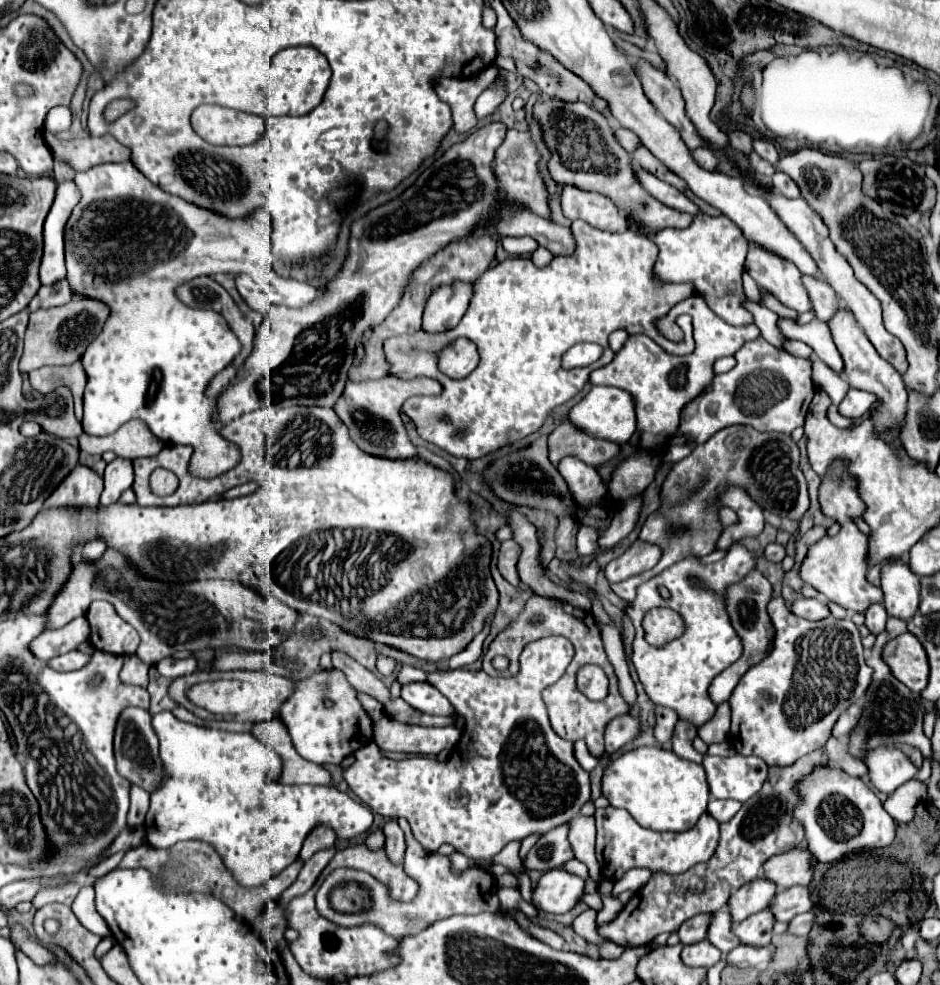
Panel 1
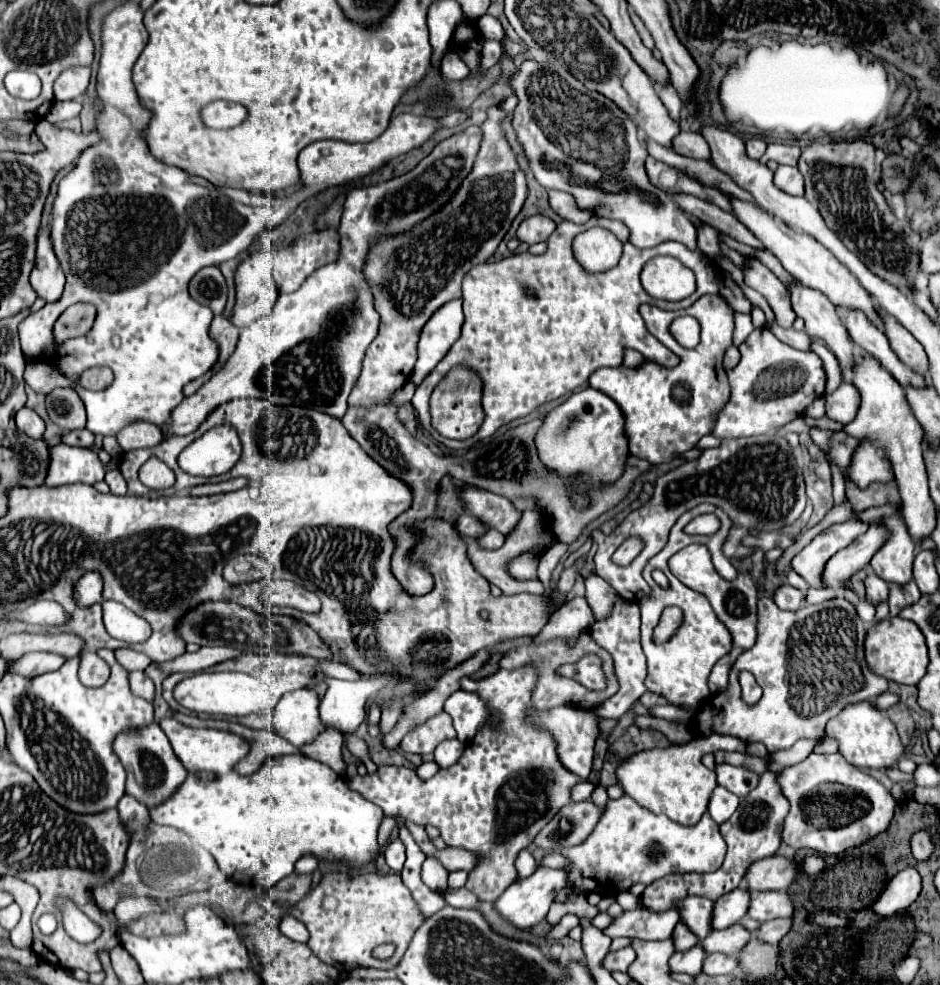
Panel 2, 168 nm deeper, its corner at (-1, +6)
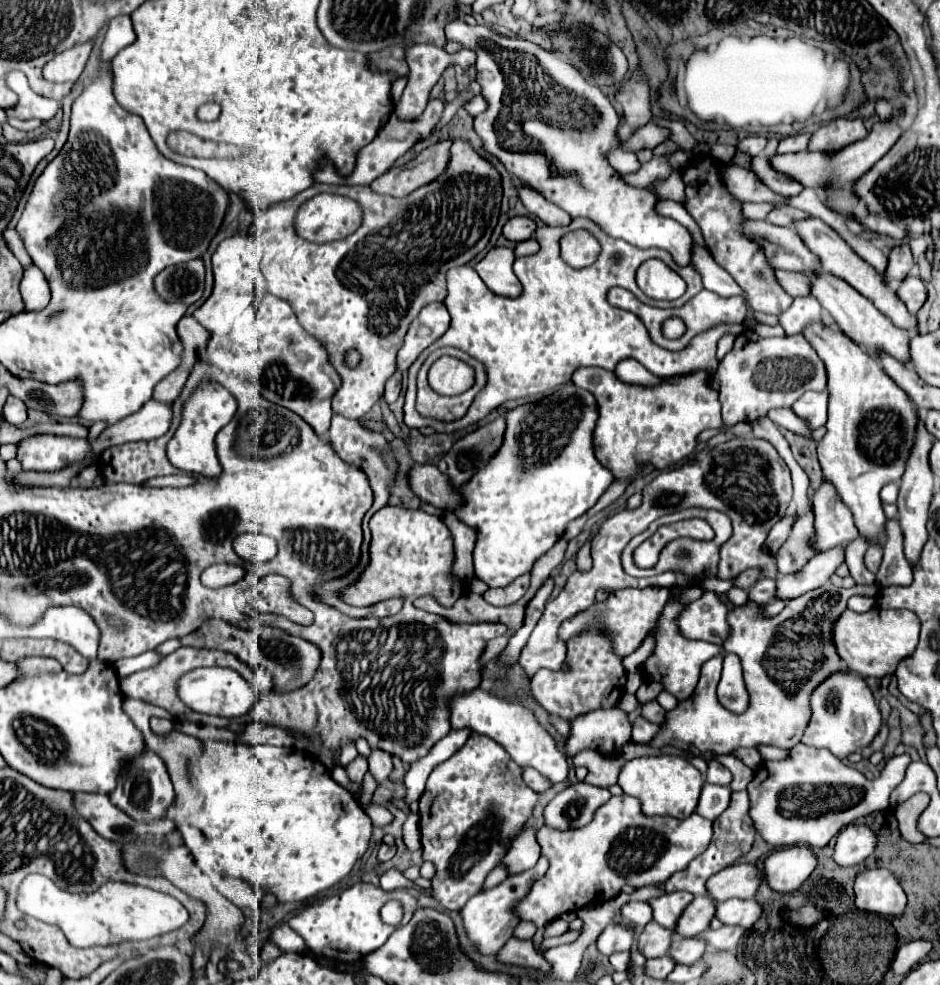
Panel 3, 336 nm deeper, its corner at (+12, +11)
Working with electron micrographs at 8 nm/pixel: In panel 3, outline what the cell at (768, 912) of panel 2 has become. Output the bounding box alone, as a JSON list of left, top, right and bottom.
[715,898,761,928]

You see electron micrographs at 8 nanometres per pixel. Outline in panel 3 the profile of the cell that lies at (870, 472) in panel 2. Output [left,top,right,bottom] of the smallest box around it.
[803,320,917,542]

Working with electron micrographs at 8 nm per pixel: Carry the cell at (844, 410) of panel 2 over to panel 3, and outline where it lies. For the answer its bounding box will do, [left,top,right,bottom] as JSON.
[791,390,829,430]

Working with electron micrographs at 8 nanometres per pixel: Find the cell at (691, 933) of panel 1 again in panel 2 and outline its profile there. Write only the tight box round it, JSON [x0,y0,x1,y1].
[672,921,698,951]

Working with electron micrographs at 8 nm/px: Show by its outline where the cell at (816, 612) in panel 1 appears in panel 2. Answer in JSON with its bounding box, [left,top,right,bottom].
[774,585,806,611]

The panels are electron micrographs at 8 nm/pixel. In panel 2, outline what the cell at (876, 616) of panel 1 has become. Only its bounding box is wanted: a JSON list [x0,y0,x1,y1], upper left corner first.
[866,573,890,607]

